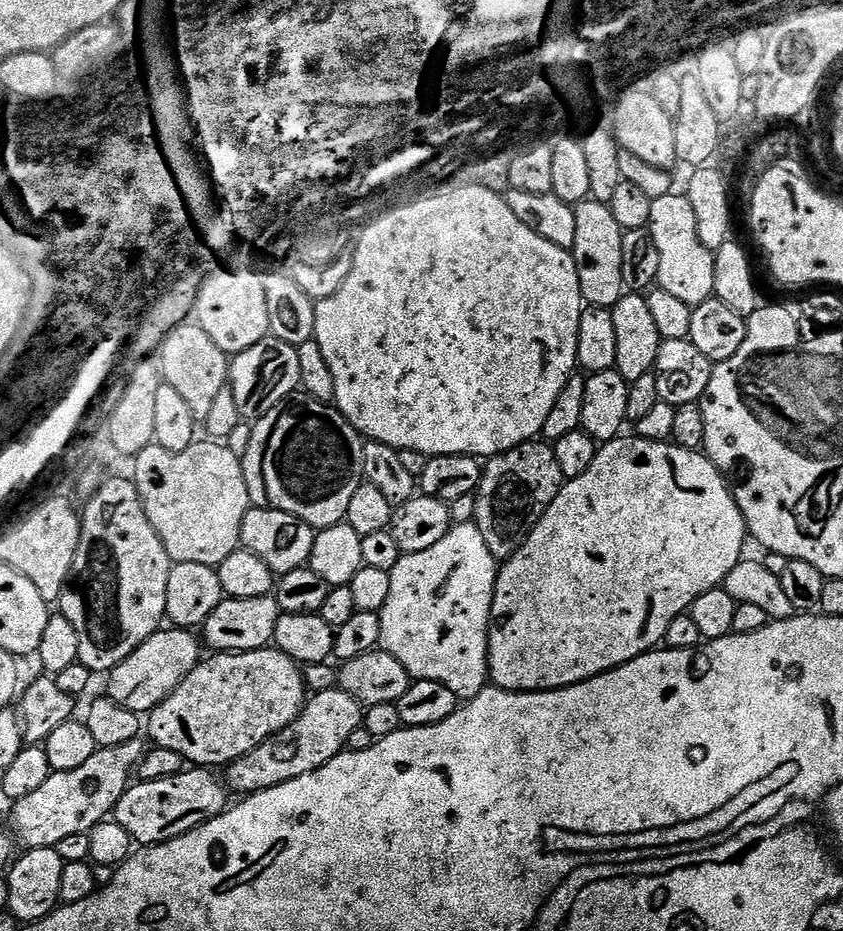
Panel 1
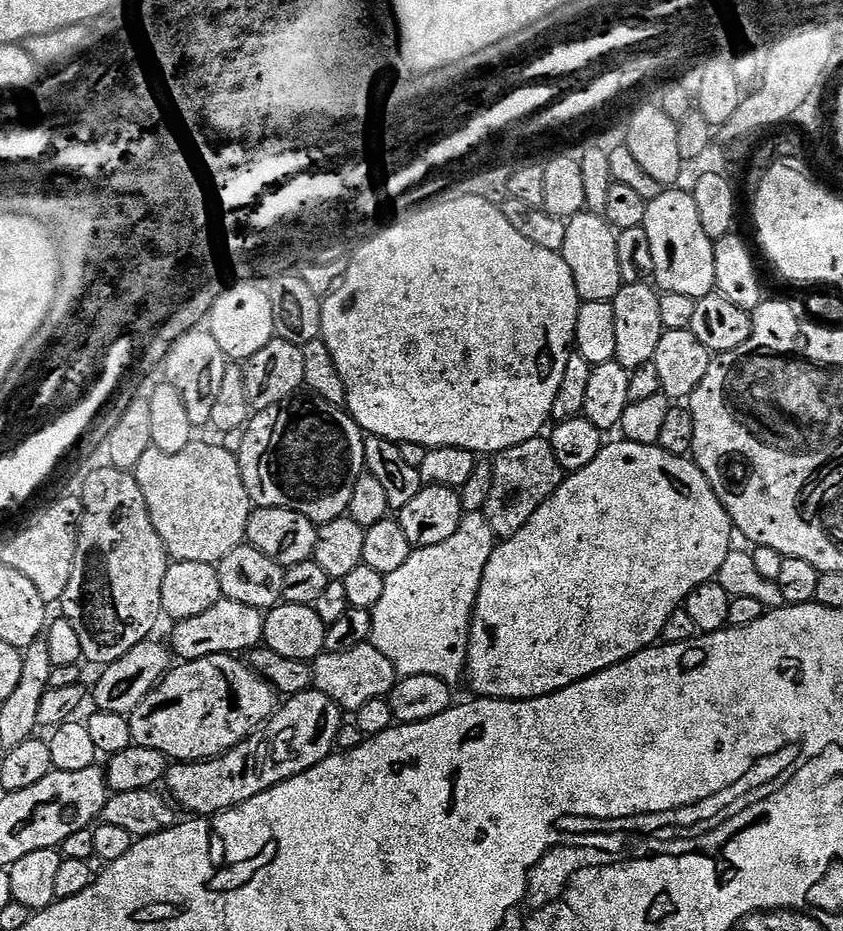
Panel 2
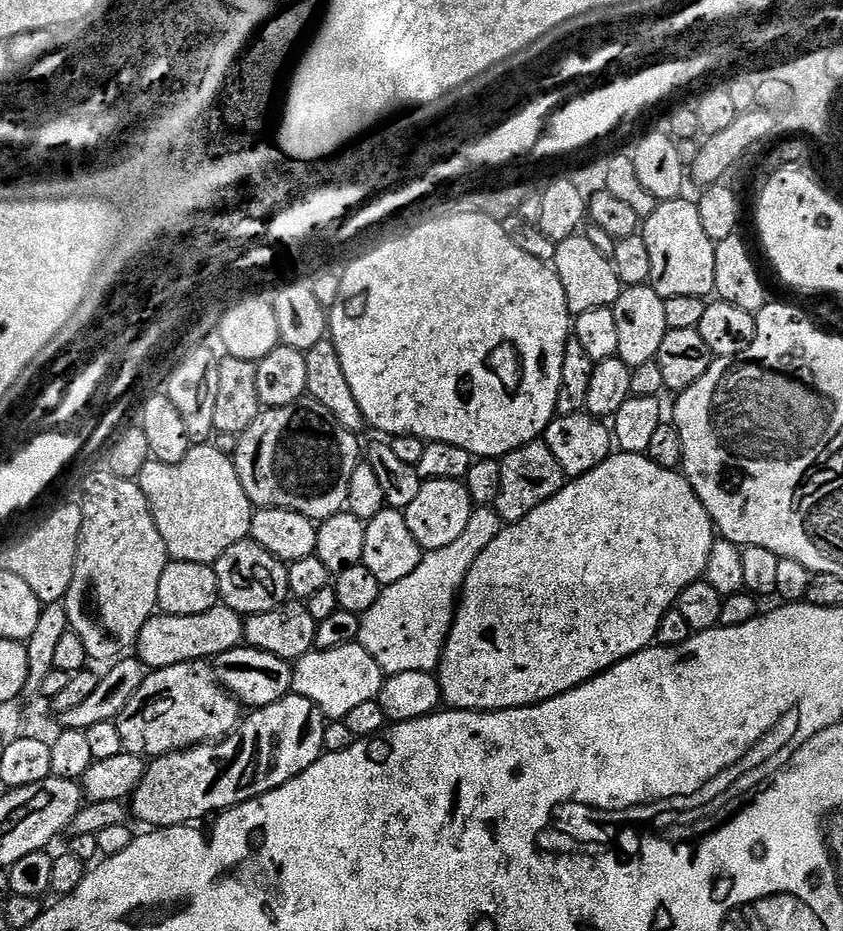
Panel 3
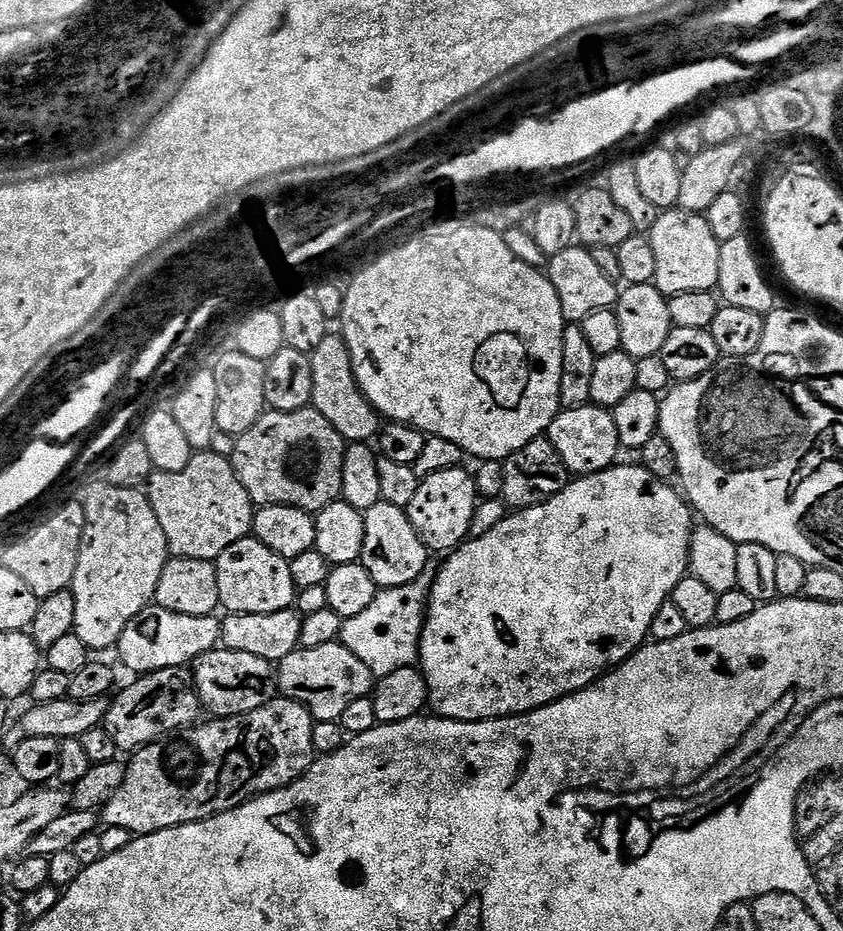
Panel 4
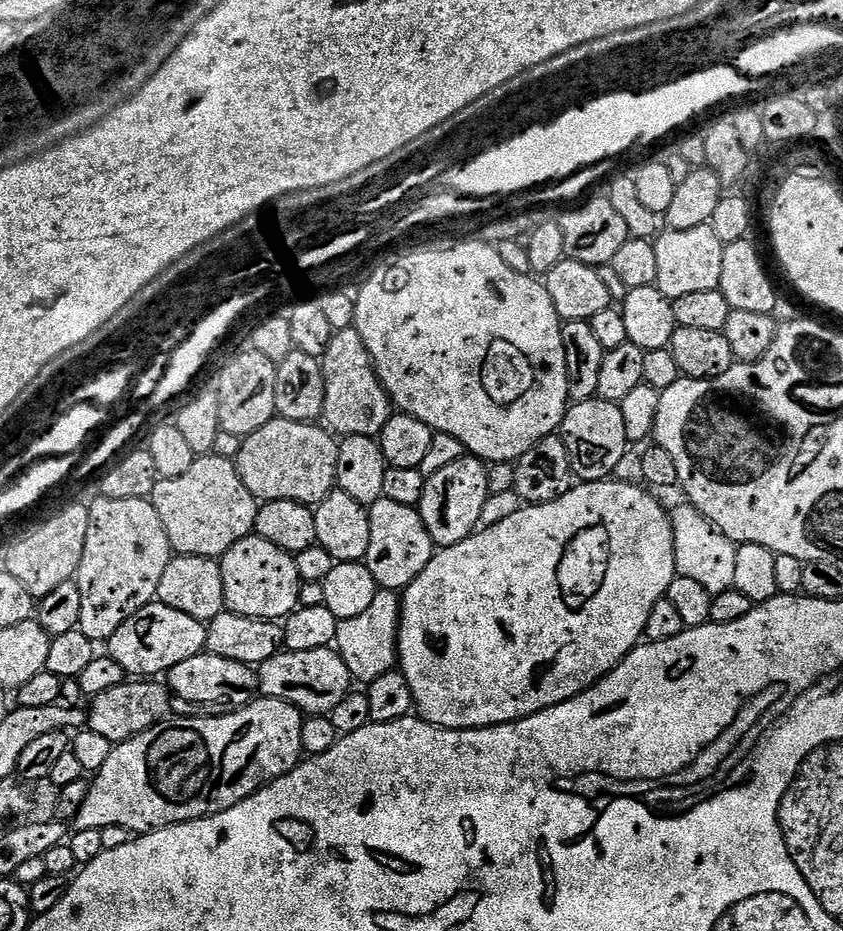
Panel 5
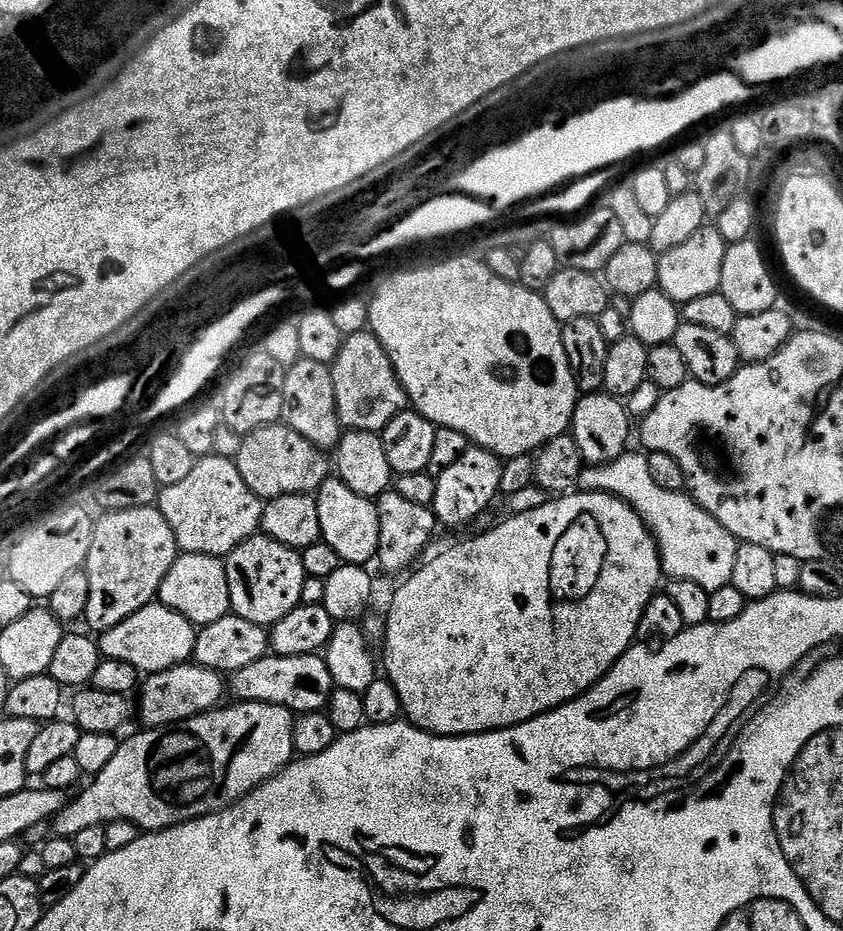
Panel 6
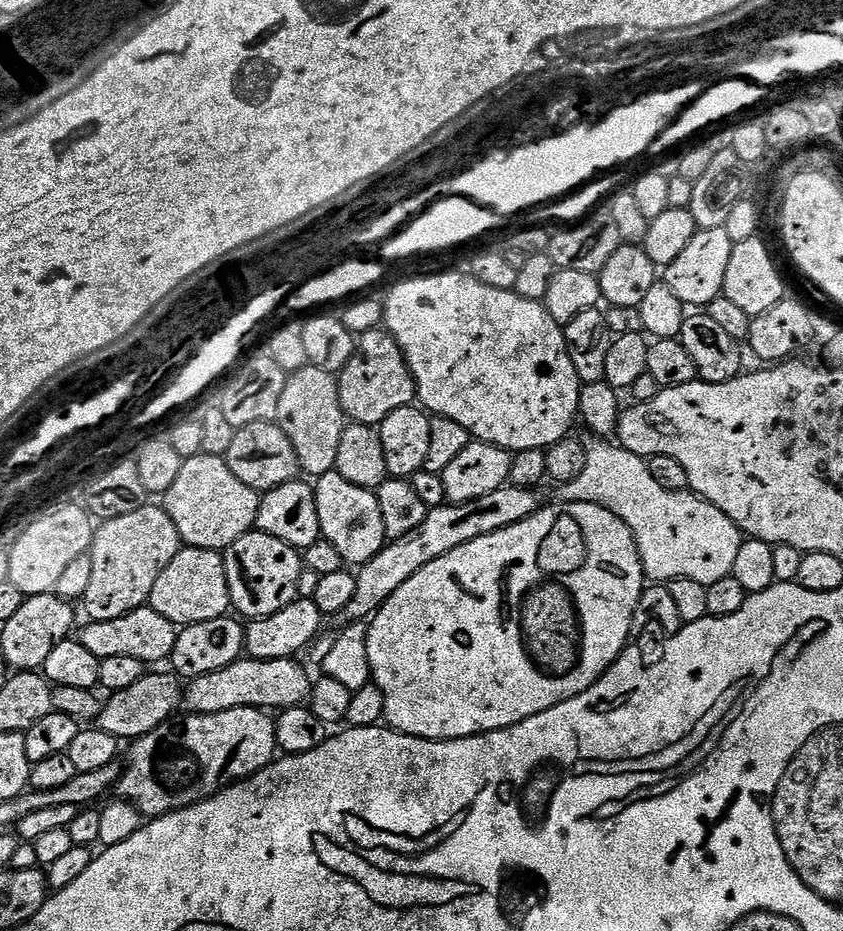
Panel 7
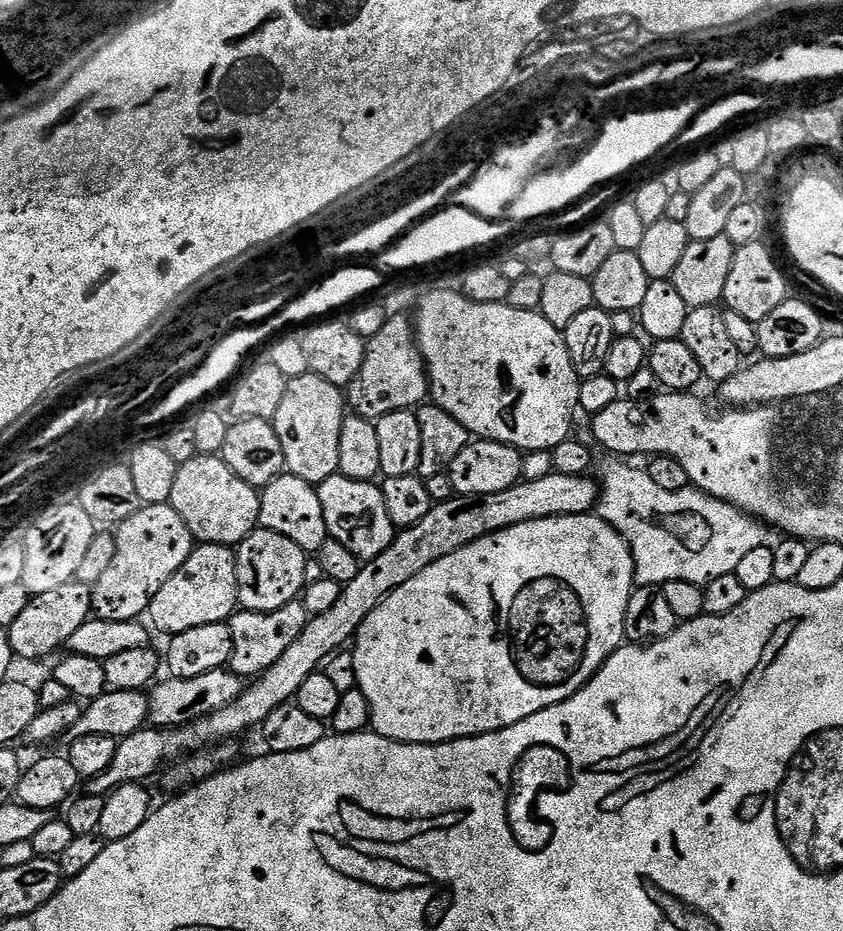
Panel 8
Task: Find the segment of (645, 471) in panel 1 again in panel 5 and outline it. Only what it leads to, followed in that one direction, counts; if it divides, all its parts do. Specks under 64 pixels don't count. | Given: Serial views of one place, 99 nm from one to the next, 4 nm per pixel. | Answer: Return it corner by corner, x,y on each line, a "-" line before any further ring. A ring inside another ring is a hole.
609,478
607,480
580,482
573,486
566,494
562,494
562,498
558,498
554,502
522,506
514,514
510,514
510,518
505,518
505,520
497,524
489,524
481,527
479,530
473,532
471,536
466,537
465,540
458,542
454,546
440,548
439,551
433,555
432,561
426,566
426,570
422,570
422,574
418,574
418,578
414,578
414,582
410,582
410,586
403,589
400,602
398,668
399,671
404,673
406,682
410,682
412,702
420,719
430,722
439,728
459,728
461,730
465,728
493,728
499,724
512,724
516,720
533,716
542,710
553,708
562,702
566,702
570,698
574,698
578,694
582,694
587,688
595,686
607,672
611,672
612,669
618,667
618,665
635,650
641,641
644,640
646,622
650,622
650,610
654,610
654,606
658,606
658,602
667,597
668,591
670,590
670,582
674,582
674,578
678,574
676,570
676,555
674,554
674,530
672,529
672,518
669,509
664,509
651,494
653,495
647,487
627,480

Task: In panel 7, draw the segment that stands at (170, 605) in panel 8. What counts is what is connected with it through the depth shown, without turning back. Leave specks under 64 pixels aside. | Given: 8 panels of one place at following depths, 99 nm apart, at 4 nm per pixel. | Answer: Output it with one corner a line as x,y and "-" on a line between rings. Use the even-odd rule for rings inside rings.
181,547
180,552
174,554
170,566
158,574
158,582
154,582
147,607
153,608
162,614
162,618
177,626
210,622
214,618
229,615
232,599
226,582
223,555
205,548

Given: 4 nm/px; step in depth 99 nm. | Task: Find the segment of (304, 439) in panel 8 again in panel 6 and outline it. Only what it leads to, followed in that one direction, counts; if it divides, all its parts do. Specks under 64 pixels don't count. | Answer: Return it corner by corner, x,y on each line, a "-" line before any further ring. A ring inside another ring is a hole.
303,358
297,360
285,371
282,402
284,403
282,423
285,428
302,434
302,438
306,438
316,448
335,449
340,442
342,429
334,402
334,380
329,365
310,362

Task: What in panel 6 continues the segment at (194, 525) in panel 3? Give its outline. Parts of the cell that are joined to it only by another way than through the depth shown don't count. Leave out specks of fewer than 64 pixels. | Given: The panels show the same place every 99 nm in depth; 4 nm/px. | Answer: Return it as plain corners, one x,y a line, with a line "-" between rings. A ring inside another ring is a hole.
215,454
197,459
194,470
182,482
163,486
158,507
174,530
177,549
207,556
227,557
243,540
260,532
265,501
246,486
235,463

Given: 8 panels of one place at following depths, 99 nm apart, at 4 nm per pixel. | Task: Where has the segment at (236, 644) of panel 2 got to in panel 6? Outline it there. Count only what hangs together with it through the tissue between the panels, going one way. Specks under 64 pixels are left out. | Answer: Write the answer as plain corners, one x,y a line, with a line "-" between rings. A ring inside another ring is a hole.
153,602
130,614
130,618
118,622
118,626
109,628
99,637
98,643
101,657
130,662
130,666
134,666
137,673
151,674
189,663
196,645
197,631
197,625
182,618
182,614
170,610
164,604

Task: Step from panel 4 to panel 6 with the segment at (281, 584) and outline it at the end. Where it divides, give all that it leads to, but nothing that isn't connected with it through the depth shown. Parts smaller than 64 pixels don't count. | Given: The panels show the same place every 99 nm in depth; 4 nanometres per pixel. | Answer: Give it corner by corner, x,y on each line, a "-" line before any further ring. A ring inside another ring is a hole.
263,534
243,540
228,553
226,578
230,582
232,612
255,624
276,624
302,603
302,586
306,577
300,552

